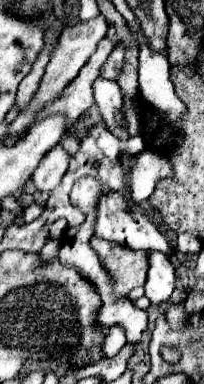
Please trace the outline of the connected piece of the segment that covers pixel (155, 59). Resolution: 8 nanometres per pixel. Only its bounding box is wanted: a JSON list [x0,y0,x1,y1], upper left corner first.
[133,31,183,121]

